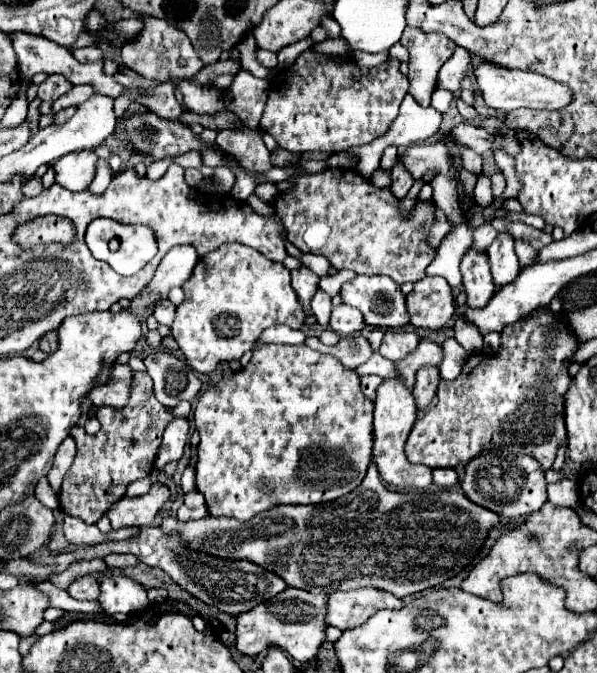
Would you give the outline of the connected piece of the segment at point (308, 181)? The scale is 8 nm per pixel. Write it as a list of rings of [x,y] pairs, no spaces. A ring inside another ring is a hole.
[[[290,162],[284,166],[284,170],[290,170],[288,182],[292,184],[290,190],[280,192],[274,201],[276,216],[282,220],[288,240],[302,252],[310,254],[322,254],[330,260],[336,268],[348,268],[356,274],[386,274],[394,282],[418,282],[426,276],[428,262],[434,260],[436,248],[428,244],[428,234],[432,224],[436,222],[436,206],[432,200],[416,200],[414,210],[404,216],[400,210],[400,198],[392,194],[390,188],[376,188],[370,180],[360,176],[354,170],[346,168],[324,168],[320,172],[308,174],[298,164]]]

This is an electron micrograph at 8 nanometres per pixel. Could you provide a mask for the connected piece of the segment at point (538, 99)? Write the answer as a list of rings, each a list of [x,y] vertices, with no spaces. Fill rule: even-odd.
[[[482,62],[476,70],[474,70],[482,96],[486,100],[486,104],[490,108],[496,110],[504,110],[510,112],[514,108],[536,108],[536,110],[560,110],[568,104],[568,100],[572,100],[572,92],[568,90],[568,86],[550,80],[542,74],[536,72],[522,72],[522,70],[504,70],[504,68],[496,68],[492,64]]]

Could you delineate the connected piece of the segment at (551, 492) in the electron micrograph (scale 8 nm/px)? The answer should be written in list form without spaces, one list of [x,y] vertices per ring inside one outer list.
[[[558,480],[554,484],[548,484],[548,502],[554,506],[566,506],[574,508],[580,502],[580,490],[576,480]]]

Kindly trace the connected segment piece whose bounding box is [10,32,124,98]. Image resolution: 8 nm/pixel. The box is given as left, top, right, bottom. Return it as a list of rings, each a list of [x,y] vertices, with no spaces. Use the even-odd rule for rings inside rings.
[[[12,32],[10,38],[12,38],[14,50],[16,50],[20,76],[22,76],[24,80],[32,80],[34,74],[46,72],[46,74],[64,74],[72,84],[92,84],[92,86],[94,86],[94,92],[108,94],[108,96],[112,96],[112,98],[120,96],[122,90],[124,90],[112,76],[104,76],[100,62],[82,64],[82,62],[78,62],[68,50],[64,50],[62,46],[56,46],[56,42],[52,42],[52,40],[48,40],[48,38],[40,38],[40,36],[36,36],[36,34],[24,34],[24,32]]]

